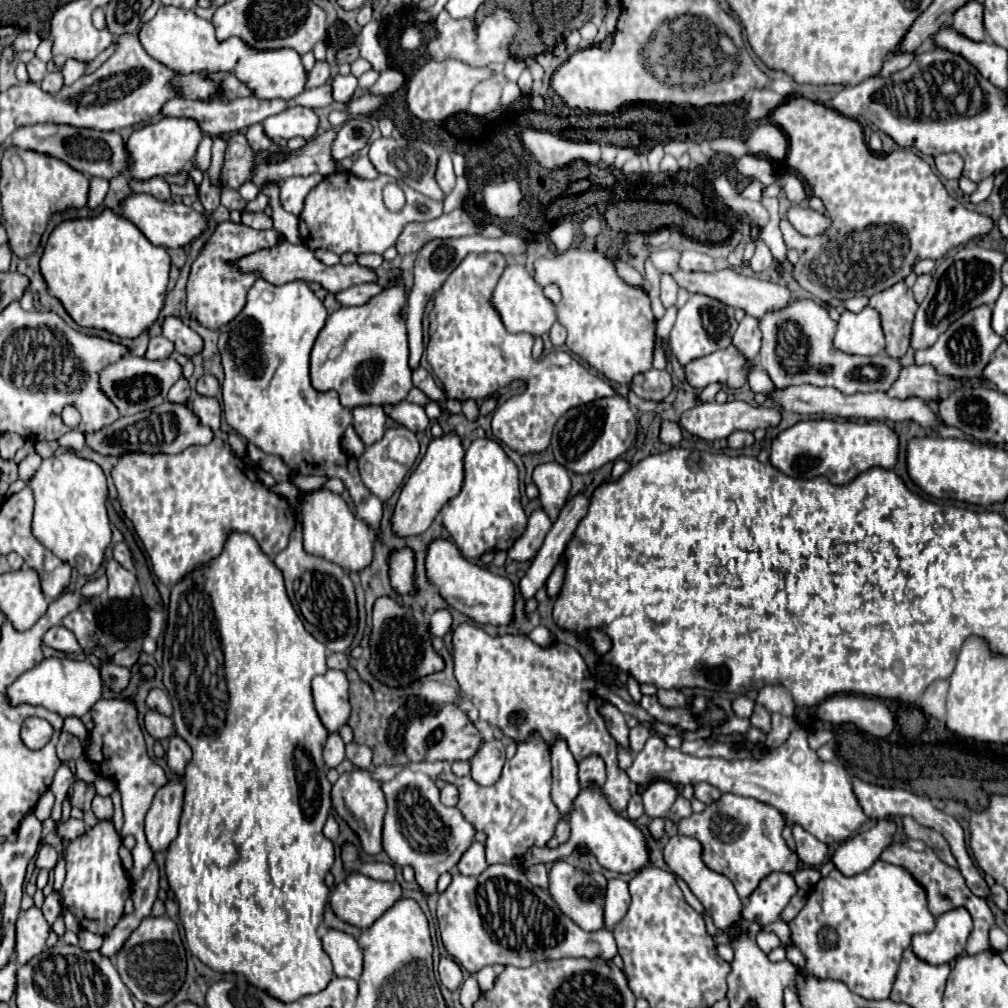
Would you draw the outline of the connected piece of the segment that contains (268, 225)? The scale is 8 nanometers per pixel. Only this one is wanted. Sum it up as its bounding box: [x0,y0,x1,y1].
[242,212,274,230]

